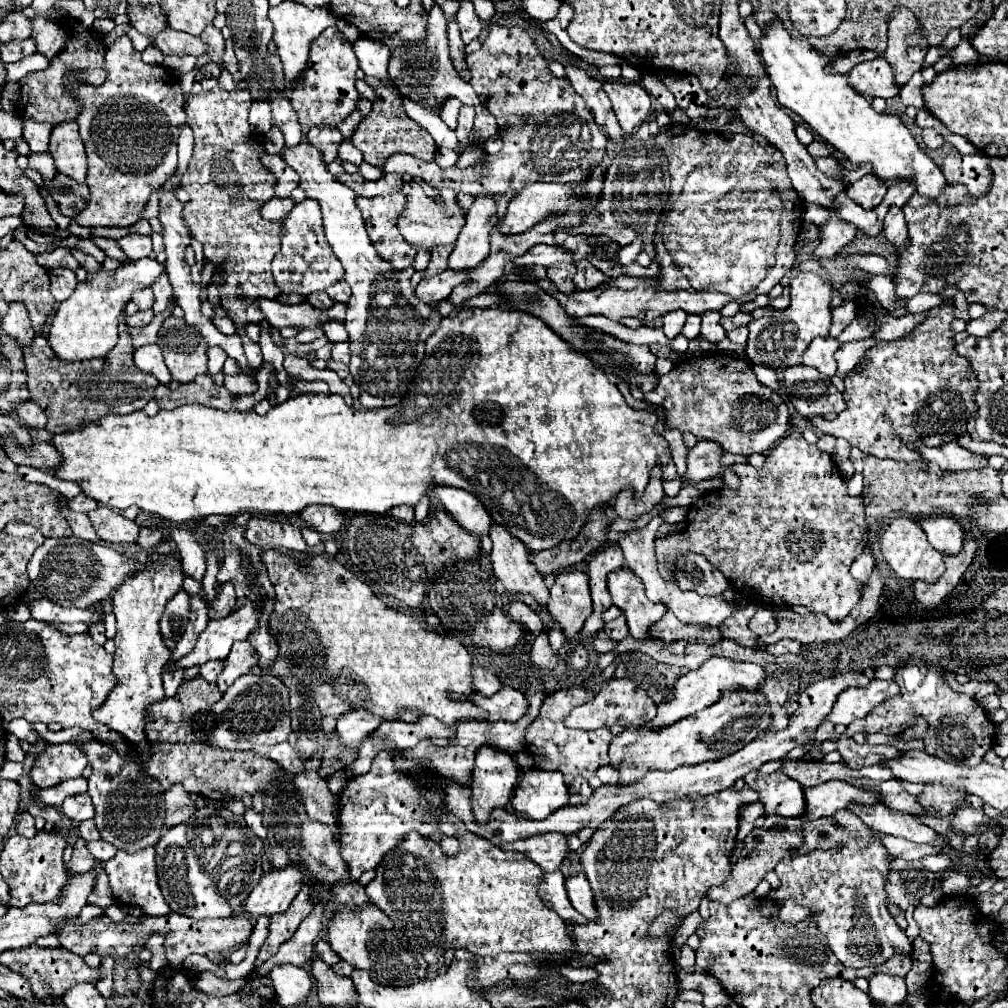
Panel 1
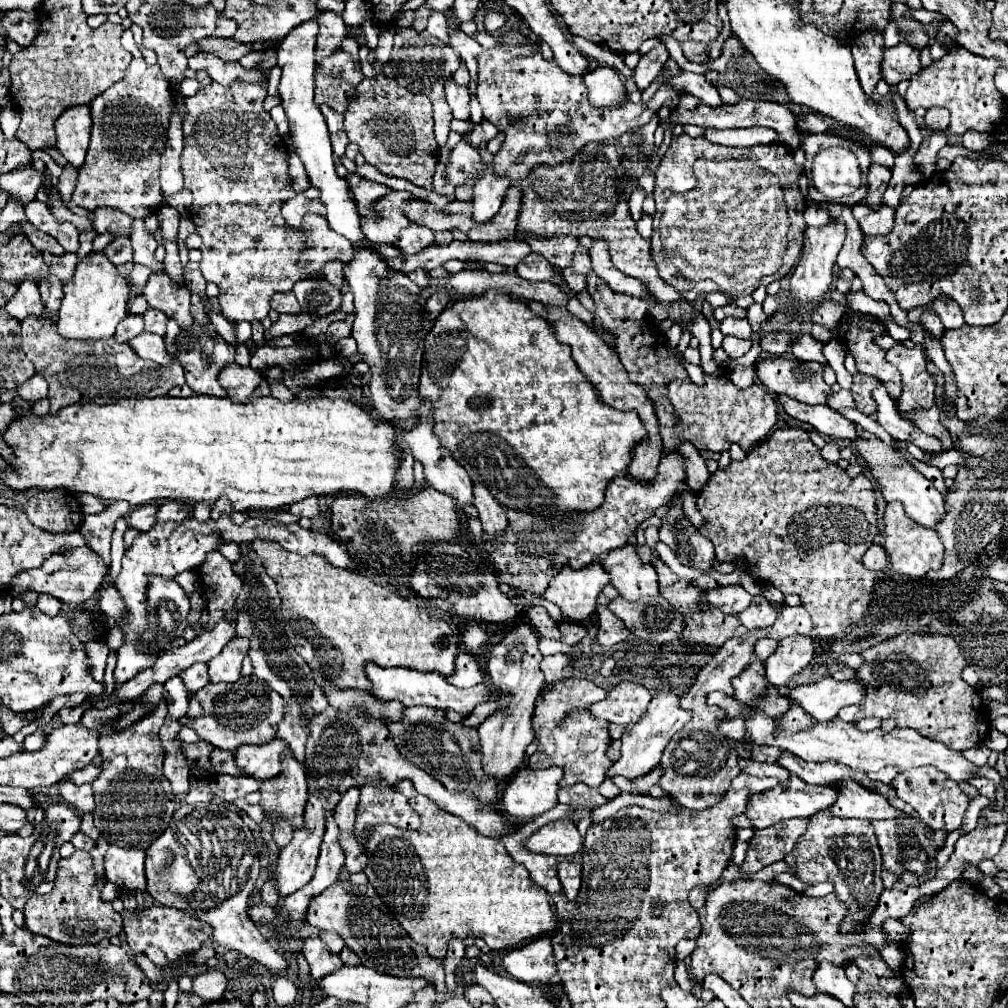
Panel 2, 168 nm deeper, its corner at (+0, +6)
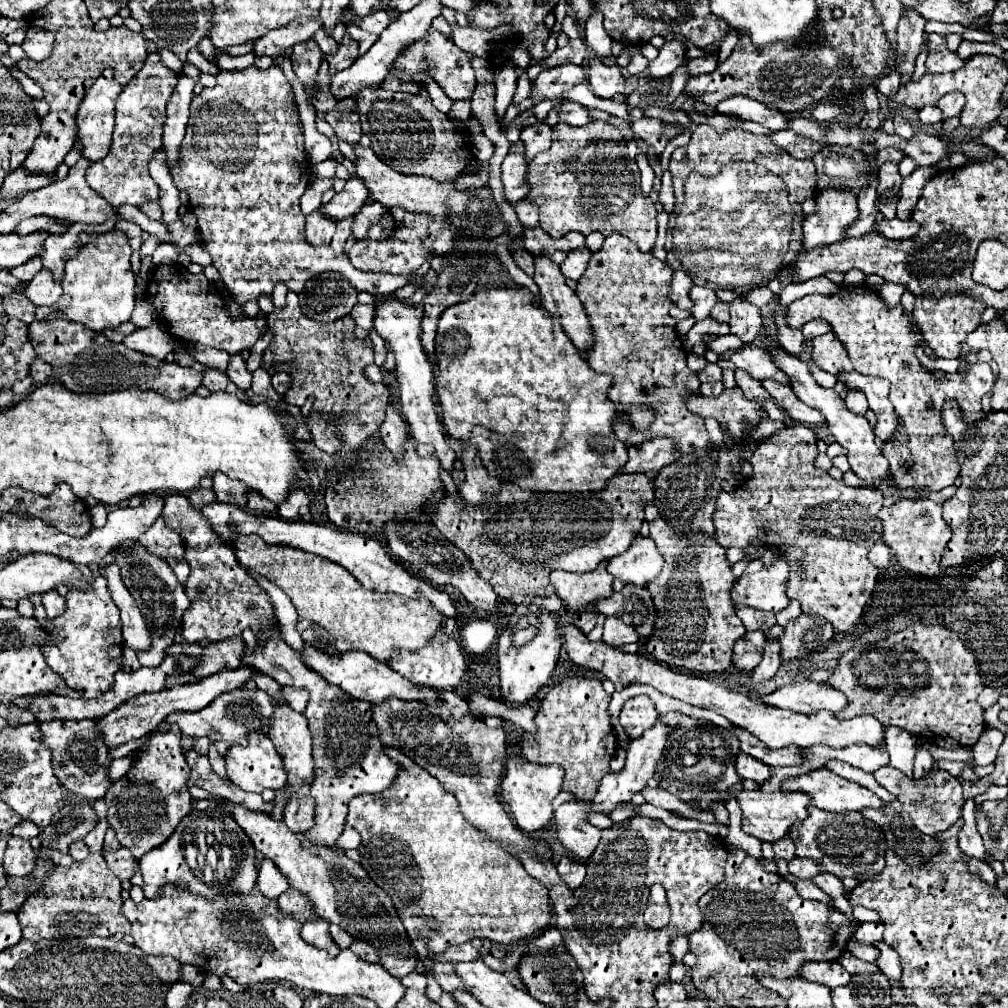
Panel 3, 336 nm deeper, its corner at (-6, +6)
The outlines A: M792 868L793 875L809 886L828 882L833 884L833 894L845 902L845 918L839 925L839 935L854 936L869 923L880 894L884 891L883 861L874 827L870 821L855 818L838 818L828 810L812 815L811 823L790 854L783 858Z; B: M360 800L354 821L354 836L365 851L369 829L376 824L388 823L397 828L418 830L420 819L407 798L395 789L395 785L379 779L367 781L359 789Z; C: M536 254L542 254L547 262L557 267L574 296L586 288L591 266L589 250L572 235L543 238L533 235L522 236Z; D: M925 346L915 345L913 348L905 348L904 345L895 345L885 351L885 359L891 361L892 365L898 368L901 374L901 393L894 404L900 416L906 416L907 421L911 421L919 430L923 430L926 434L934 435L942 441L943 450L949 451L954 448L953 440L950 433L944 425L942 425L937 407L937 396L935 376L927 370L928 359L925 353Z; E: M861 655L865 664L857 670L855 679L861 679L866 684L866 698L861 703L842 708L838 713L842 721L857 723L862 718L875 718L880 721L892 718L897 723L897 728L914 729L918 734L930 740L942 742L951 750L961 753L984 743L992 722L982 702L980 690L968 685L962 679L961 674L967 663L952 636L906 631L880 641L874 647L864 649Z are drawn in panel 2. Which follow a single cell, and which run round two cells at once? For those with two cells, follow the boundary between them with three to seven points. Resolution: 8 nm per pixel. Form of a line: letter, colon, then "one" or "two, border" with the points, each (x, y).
A: one
B: one
C: two, border (579, 244), (573, 251), (569, 264), (559, 271)
D: two, border (935, 406), (915, 410), (906, 416)
E: one

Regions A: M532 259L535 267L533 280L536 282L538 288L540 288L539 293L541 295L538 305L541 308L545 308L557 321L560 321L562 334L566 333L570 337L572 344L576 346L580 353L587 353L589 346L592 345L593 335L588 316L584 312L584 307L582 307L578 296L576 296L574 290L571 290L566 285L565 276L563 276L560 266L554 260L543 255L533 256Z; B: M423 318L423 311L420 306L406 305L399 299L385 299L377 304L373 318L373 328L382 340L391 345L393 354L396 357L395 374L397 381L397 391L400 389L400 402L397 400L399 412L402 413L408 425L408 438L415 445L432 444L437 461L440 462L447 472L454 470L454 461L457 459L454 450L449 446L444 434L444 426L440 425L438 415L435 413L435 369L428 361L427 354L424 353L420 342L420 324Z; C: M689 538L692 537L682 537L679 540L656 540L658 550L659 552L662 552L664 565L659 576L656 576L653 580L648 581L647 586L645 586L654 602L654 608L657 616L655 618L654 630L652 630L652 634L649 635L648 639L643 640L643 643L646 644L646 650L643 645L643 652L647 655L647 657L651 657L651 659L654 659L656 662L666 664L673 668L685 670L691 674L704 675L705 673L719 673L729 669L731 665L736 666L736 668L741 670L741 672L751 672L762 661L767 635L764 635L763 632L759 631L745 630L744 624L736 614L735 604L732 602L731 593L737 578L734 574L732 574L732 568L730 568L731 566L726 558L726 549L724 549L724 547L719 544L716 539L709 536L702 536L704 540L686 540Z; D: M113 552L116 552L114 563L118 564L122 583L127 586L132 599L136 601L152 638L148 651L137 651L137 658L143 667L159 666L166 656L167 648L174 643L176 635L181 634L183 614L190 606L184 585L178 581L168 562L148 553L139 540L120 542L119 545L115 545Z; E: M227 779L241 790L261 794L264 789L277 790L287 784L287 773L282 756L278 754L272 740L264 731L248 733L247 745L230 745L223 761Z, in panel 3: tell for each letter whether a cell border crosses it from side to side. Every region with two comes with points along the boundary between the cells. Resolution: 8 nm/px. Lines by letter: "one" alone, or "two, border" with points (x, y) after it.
A: one
B: one
C: two, border (746, 630), (732, 646), (732, 664)
D: one
E: one

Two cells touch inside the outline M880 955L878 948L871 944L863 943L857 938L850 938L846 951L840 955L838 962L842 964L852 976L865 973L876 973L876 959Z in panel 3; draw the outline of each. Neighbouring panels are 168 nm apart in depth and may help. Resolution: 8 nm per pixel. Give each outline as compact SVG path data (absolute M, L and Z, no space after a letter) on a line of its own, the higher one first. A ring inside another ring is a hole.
M855 936L850 938L848 945L846 945L846 950L851 952L852 956L868 963L876 963L876 959L880 955L878 948L871 944L860 942Z
M847 950L840 955L838 962L840 962L844 969L846 969L852 976L865 973L876 973L879 971L879 968L876 967L875 963L859 960L859 958L852 956L852 953Z

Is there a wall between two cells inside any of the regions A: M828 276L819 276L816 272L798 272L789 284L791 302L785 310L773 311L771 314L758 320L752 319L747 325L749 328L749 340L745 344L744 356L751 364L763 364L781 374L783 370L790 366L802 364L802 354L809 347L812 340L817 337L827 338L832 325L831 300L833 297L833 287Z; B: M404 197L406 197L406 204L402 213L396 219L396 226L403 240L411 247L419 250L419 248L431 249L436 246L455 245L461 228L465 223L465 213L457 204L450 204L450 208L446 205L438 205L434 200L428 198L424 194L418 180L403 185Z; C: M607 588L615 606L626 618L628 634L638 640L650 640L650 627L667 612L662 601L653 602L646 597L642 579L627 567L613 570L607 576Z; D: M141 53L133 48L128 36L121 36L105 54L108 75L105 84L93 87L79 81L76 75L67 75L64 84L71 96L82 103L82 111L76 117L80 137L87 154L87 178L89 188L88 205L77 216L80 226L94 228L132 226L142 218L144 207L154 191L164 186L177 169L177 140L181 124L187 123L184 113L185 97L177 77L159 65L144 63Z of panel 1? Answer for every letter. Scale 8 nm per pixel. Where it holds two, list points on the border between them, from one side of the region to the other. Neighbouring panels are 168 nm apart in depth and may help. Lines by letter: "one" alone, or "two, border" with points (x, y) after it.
A: one
B: one
C: one
D: one

